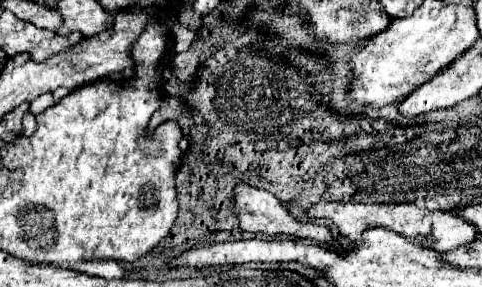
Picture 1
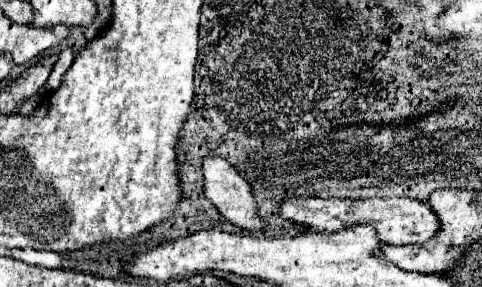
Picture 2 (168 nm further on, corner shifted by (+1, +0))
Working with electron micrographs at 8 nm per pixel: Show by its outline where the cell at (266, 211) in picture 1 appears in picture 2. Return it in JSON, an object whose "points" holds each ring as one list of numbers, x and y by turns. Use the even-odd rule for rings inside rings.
{"points":[[212,155,204,157,202,173,204,173,204,195,220,211,222,217,226,217,230,223,248,231,256,231,258,227,262,227,262,223,258,223,256,201,252,197,250,185,240,177,240,173,226,159,212,157]]}

